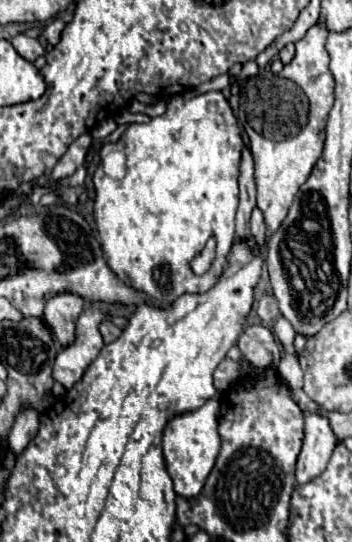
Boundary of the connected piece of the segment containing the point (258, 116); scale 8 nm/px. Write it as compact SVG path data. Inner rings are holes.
M313 26L305 34L303 40L295 44L297 54L293 62L285 64L279 74L273 74L269 68L259 70L257 76L249 78L243 86L245 90L245 132L249 136L249 148L255 160L255 184L257 184L257 208L265 216L265 238L273 236L277 228L283 224L293 196L299 192L301 184L309 178L309 172L313 170L315 162L319 160L323 152L323 126L329 106L333 104L333 76L329 72L329 54L325 50L325 38L327 30L323 26Z

